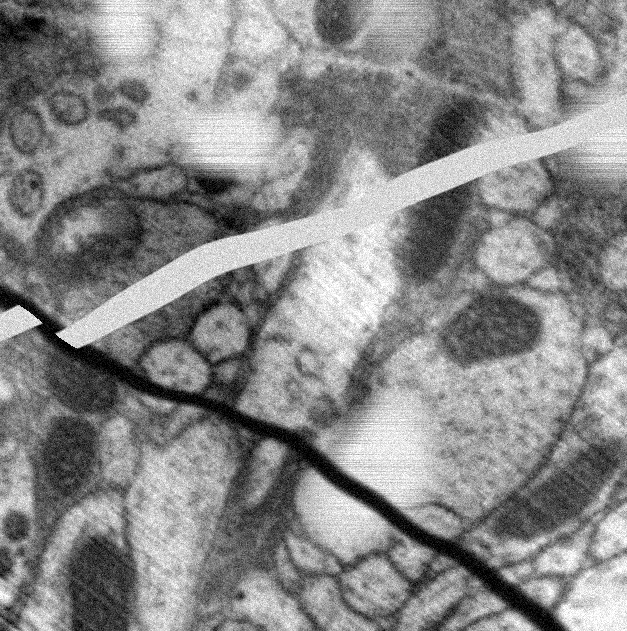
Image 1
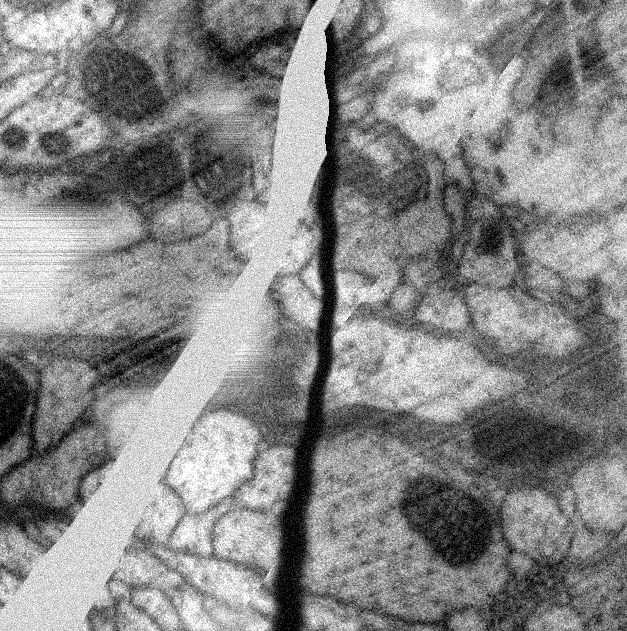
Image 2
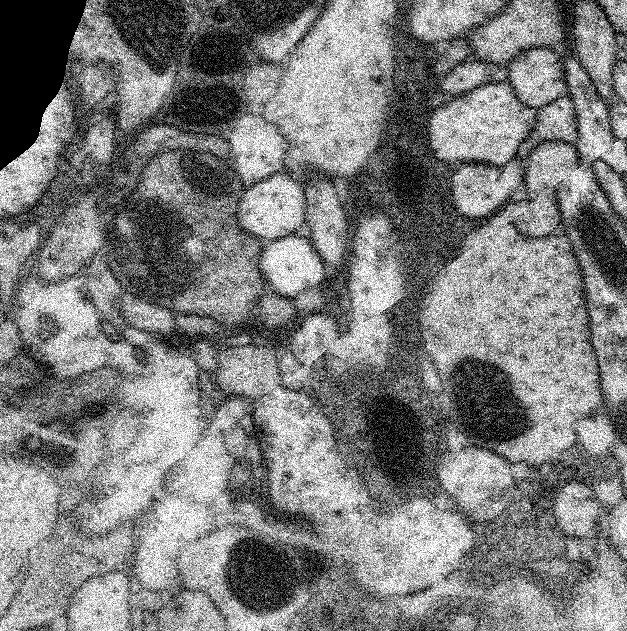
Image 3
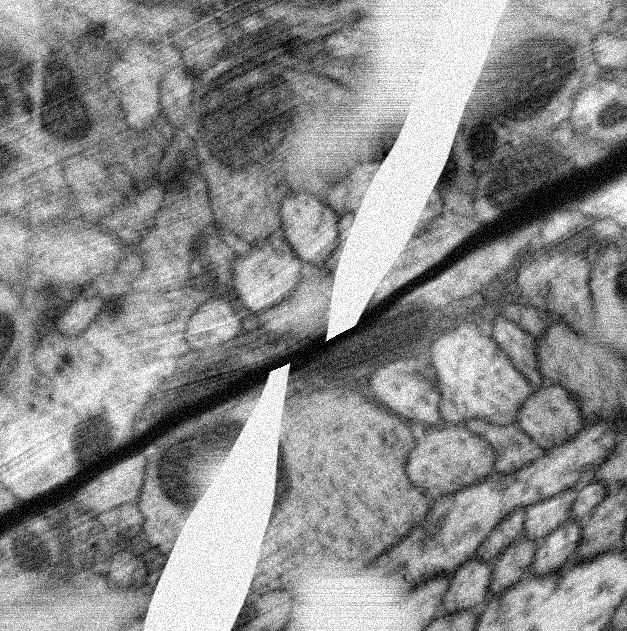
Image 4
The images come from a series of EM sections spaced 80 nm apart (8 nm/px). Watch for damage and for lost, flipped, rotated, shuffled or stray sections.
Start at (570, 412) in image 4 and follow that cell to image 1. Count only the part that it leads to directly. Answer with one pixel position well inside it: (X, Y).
(373, 587)

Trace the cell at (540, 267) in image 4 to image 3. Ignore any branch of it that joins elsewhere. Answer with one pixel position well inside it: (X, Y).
(442, 9)

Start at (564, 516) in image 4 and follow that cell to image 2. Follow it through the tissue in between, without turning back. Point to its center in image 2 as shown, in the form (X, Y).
(188, 603)

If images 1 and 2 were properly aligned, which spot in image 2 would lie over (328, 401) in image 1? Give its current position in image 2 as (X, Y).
(337, 398)

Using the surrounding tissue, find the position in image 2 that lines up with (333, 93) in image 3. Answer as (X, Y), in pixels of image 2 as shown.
(184, 291)

